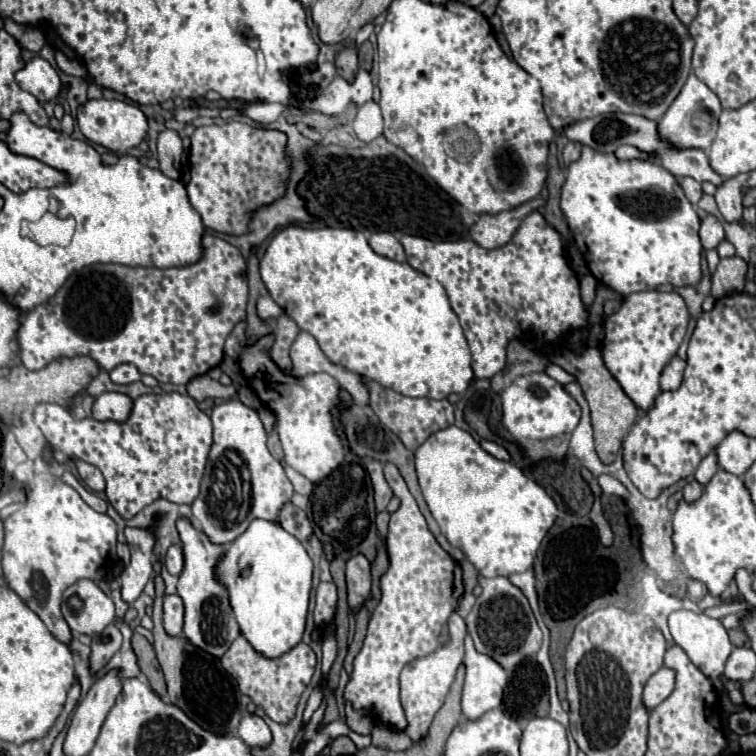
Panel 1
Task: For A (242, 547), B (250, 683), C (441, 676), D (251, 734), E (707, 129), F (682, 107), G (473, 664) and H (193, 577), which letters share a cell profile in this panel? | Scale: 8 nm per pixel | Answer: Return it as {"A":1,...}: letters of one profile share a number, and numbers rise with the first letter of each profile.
{"A":1,"B":2,"C":3,"D":4,"E":5,"F":5,"G":6,"H":7}

